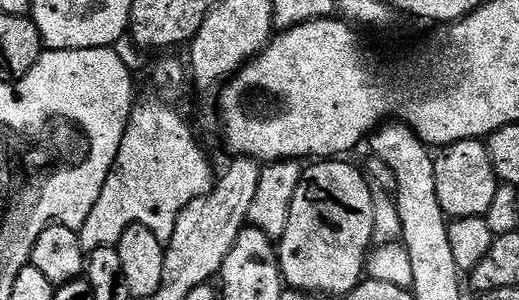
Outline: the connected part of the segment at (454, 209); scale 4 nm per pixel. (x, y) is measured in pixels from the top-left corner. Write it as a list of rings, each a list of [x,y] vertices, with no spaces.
[[[470,138],[446,147],[436,157],[435,171],[437,200],[441,200],[441,208],[448,219],[481,218],[489,212],[493,204],[493,196],[497,196],[497,188],[501,183],[499,177],[495,175],[486,141]]]

